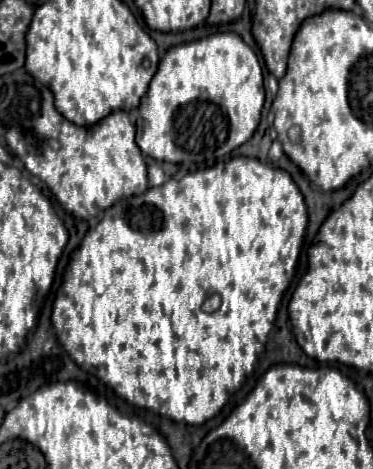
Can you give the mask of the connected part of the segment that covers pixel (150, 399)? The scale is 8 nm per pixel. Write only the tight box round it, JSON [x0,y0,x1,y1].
[51,158,308,426]

